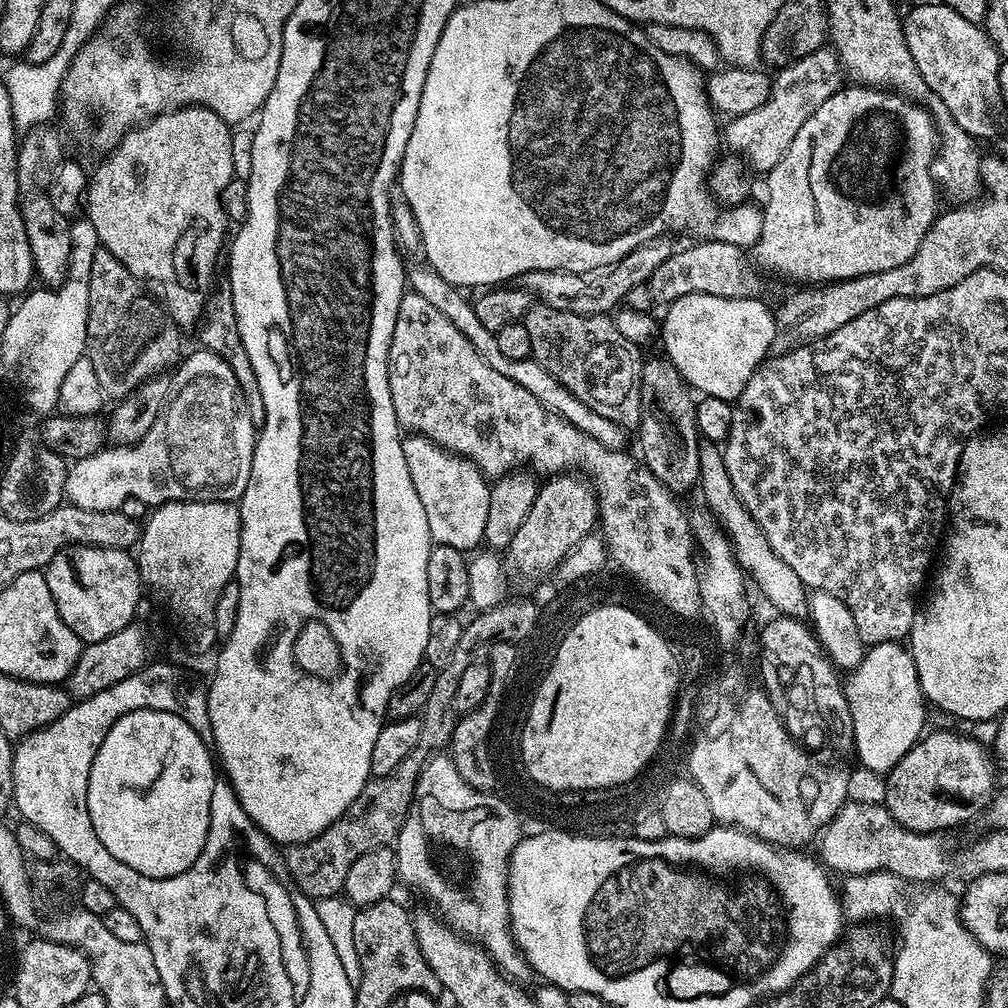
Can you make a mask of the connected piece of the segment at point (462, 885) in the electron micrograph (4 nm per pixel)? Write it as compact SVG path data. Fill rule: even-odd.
M433 755L420 771L412 804L408 807L408 817L394 841L396 875L414 891L421 892L437 908L433 909L449 928L481 945L505 976L524 982L530 976L530 969L512 936L512 919L508 909L508 861L520 844L522 831L520 820L516 817L517 809L507 799L504 801L496 795L467 784L462 774L458 774L451 755Z

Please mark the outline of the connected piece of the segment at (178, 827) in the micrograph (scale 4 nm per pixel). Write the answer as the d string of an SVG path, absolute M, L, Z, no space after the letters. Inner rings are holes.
M149 708L127 712L107 732L102 746L99 747L97 754L95 754L94 762L91 763L91 770L88 775L87 812L90 814L91 825L94 826L94 832L98 836L98 840L103 843L106 850L109 850L114 858L126 863L126 866L136 870L140 876L160 880L162 877L174 877L184 873L197 860L198 854L202 852L202 846L205 845L209 834L209 818L212 813L210 799L218 783L215 771L217 772L216 762L207 741L204 741L197 734L197 731L192 726L187 725L182 718L176 714L170 714L169 711L154 711Z

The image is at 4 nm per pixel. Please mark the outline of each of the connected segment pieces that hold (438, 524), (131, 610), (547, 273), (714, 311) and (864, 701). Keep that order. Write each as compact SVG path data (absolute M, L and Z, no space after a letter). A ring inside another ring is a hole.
M408 434L403 442L402 454L406 454L410 482L414 482L418 498L422 498L422 510L426 510L433 541L442 546L454 546L454 550L465 554L479 549L484 544L486 514L490 510L489 481L469 460L440 448L433 440Z
M68 546L48 563L43 573L50 586L50 594L54 594L54 606L58 606L62 622L66 622L66 626L70 626L70 630L74 630L74 634L78 634L84 644L110 638L110 634L118 634L118 630L137 619L136 607L140 604L142 581L137 561L131 551L122 548Z
M671 235L656 236L640 244L630 254L626 254L616 264L606 268L595 268L589 272L567 272L566 270L530 270L518 278L519 287L532 293L539 303L550 306L554 310L566 310L583 316L599 316L608 314L617 306L624 304L626 294L634 290L634 286L647 284L648 279L670 258L674 250Z
M686 294L686 298L678 298L663 309L663 355L676 367L689 389L729 402L735 402L742 394L742 390L746 390L746 382L750 382L757 368L769 359L772 342L778 331L773 309L768 309L762 301L760 298L747 300L718 298L714 294Z
M891 640L871 645L862 662L847 676L843 687L853 719L854 755L860 759L862 767L886 774L916 745L925 731L926 701L918 682L916 663L903 643Z

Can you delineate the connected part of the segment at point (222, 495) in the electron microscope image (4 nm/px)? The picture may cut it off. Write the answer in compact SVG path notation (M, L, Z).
M197 350L183 357L175 369L176 376L171 377L172 391L168 393L168 401L164 408L158 414L154 426L137 444L127 446L105 446L99 452L90 454L90 458L82 458L75 461L68 468L68 477L65 479L64 496L67 503L78 506L82 510L94 510L95 512L115 512L119 510L126 498L140 498L148 506L159 506L162 504L173 504L176 500L226 500L229 502L239 501L240 495L246 490L246 482L250 482L250 466L254 458L256 449L256 438L258 430L250 422L250 413L247 410L246 402L243 401L242 390L239 389L238 380L234 376L234 370L231 369L222 357L218 354L205 350Z

